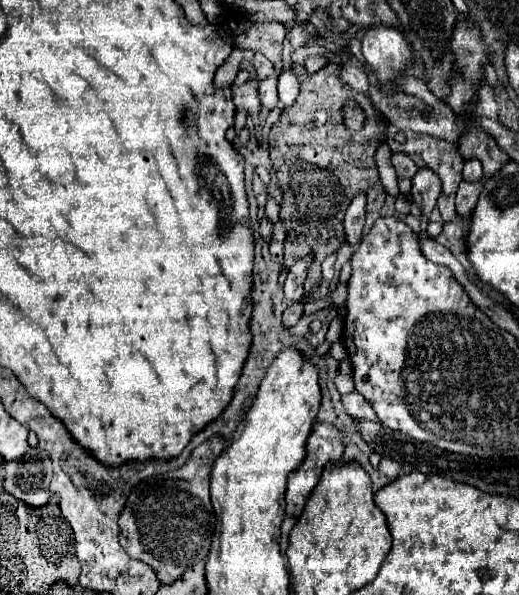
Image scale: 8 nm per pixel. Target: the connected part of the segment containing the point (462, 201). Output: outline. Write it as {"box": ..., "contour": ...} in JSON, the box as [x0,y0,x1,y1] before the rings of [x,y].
{"box":[455,182,483,218],"contour":[[[461,182],[461,184],[459,184],[457,196],[455,196],[455,206],[457,206],[457,214],[459,214],[459,216],[469,218],[471,210],[475,208],[475,202],[477,202],[477,198],[479,198],[479,194],[481,194],[481,188],[483,188],[483,182],[479,182],[479,184]]]}

